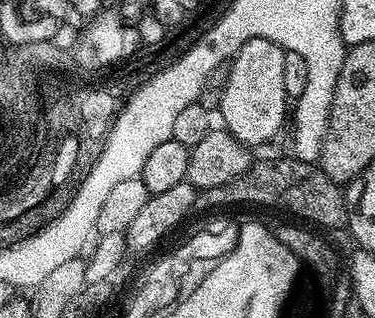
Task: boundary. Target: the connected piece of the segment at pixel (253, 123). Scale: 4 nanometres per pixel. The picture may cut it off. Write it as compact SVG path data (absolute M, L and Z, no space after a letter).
M252 38L240 46L240 50L229 61L230 73L228 86L224 86L222 106L220 109L221 123L226 131L231 132L241 144L255 146L266 144L282 128L282 123L288 120L288 97L285 90L284 72L286 49L282 48L275 40L268 38Z

